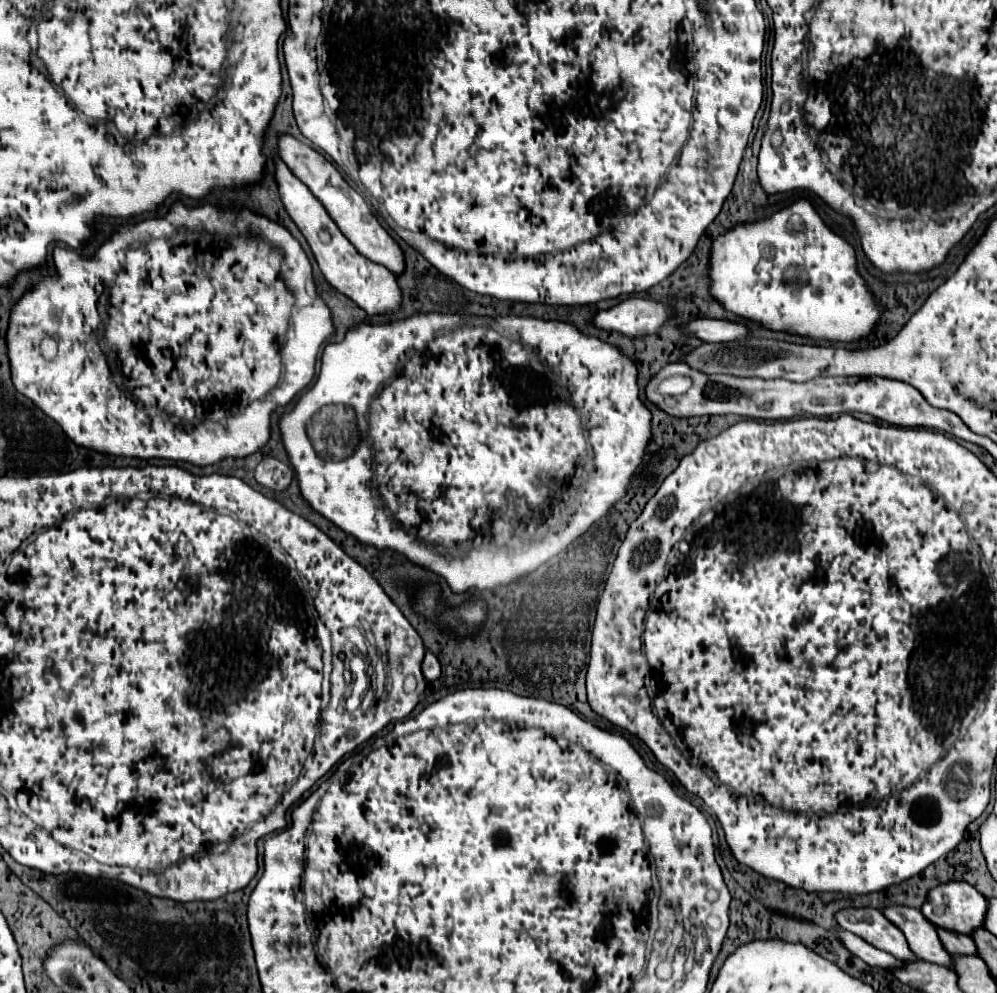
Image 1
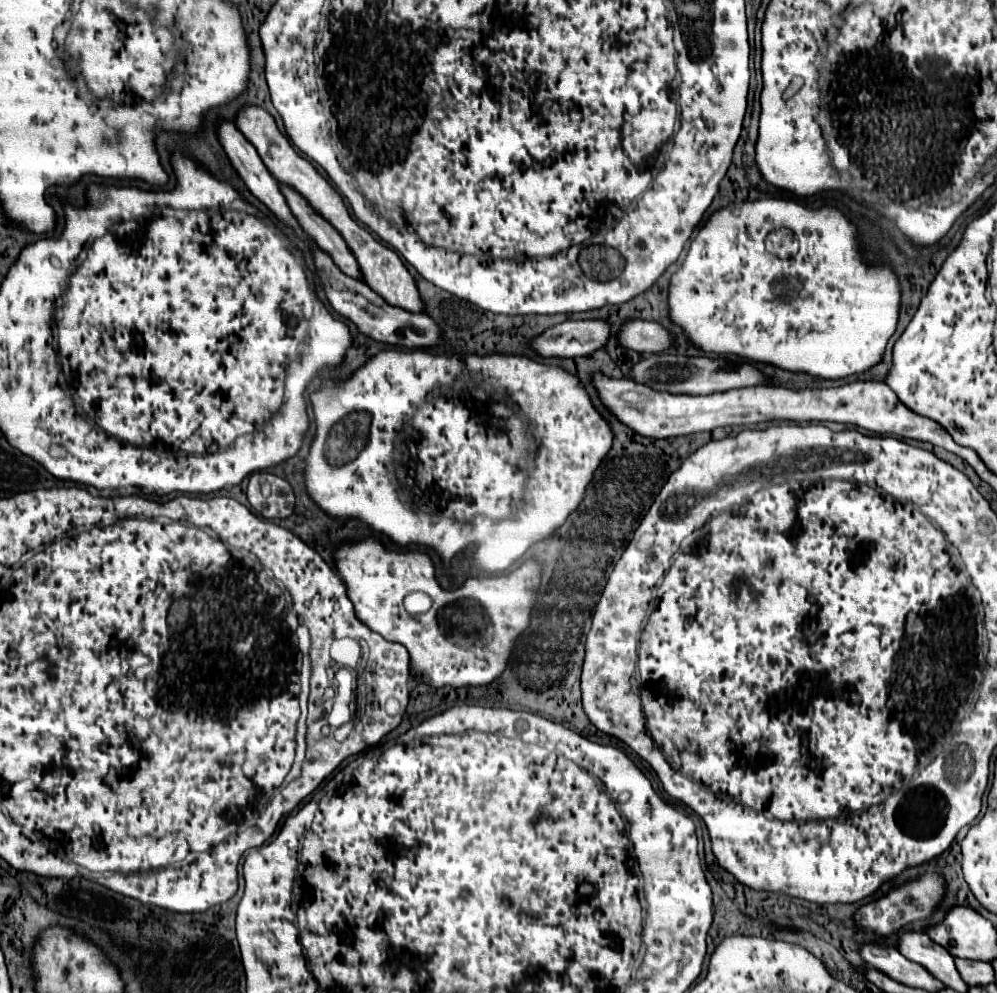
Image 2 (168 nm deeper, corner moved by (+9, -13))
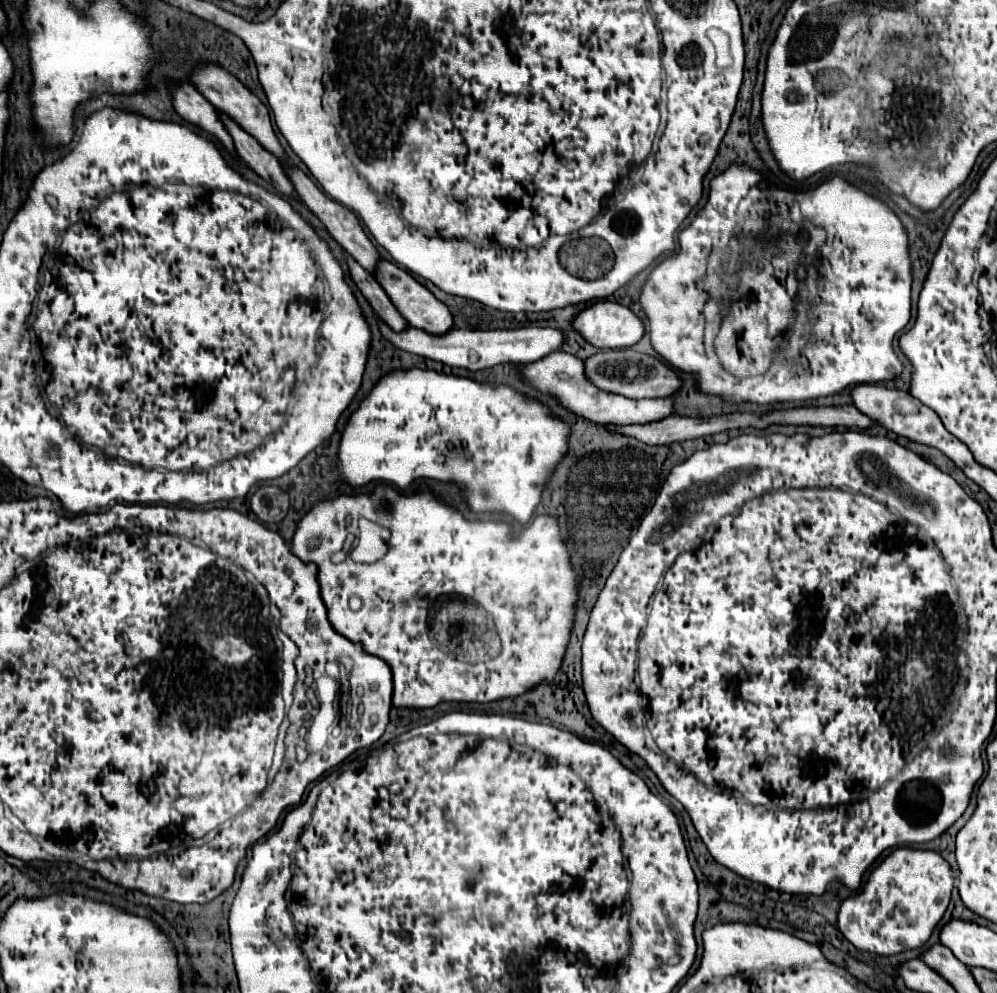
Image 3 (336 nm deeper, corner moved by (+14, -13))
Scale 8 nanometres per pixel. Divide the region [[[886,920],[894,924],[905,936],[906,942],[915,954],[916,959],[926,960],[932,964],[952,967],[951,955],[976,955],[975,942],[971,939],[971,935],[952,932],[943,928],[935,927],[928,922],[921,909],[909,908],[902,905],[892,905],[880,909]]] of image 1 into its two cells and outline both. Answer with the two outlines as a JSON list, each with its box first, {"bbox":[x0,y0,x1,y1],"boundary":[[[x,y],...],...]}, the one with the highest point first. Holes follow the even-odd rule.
[{"bbox":[880,905,952,967],"boundary":[[[892,905],[880,909],[880,912],[901,930],[916,959],[952,967],[950,952],[943,948],[936,927],[927,921],[921,909]]]},{"bbox":[936,927,976,955],"boundary":[[[936,927],[937,936],[943,948],[950,952],[950,955],[976,955],[975,942],[971,935],[952,932]]]}]

